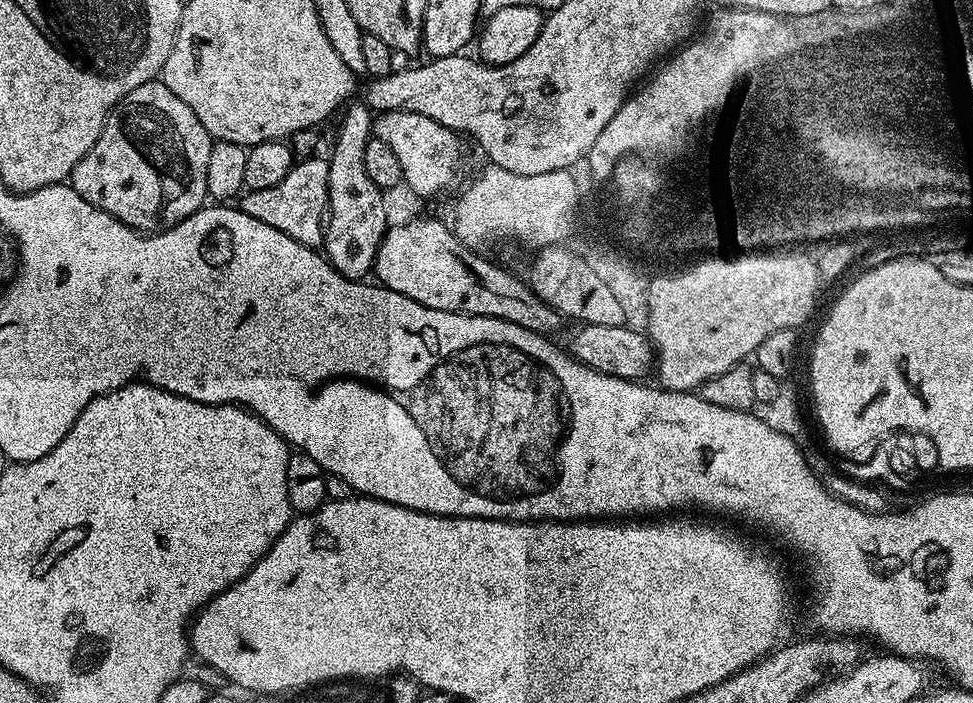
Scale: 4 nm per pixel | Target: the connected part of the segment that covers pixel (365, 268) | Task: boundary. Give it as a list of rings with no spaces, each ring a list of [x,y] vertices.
[[[363,101],[349,103],[338,132],[336,142],[332,148],[332,156],[327,157],[329,168],[329,190],[326,223],[323,225],[322,252],[335,272],[340,272],[346,278],[357,282],[363,281],[364,276],[373,271],[376,255],[380,249],[382,238],[388,232],[390,219],[388,220],[388,208],[384,205],[385,193],[374,186],[374,181],[366,174],[366,164],[362,162],[362,154],[366,152],[366,143],[374,134],[374,116],[371,109]]]

